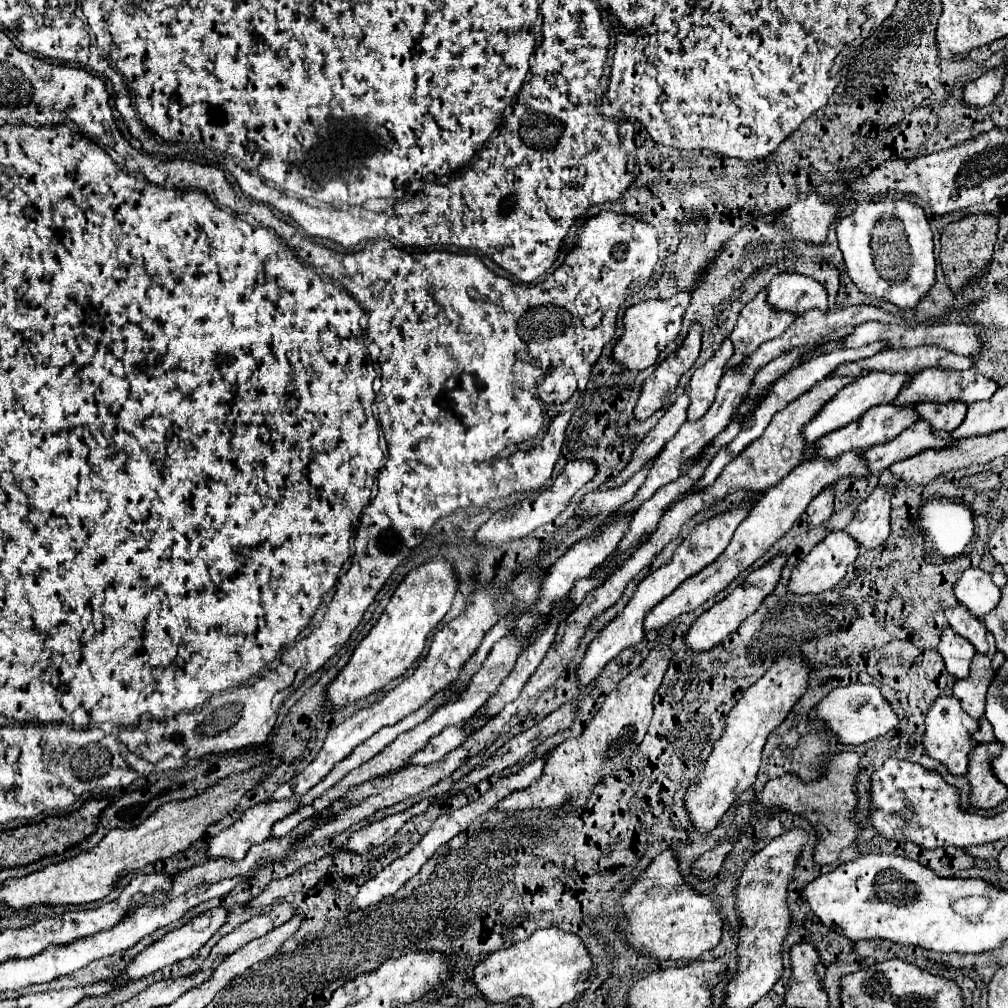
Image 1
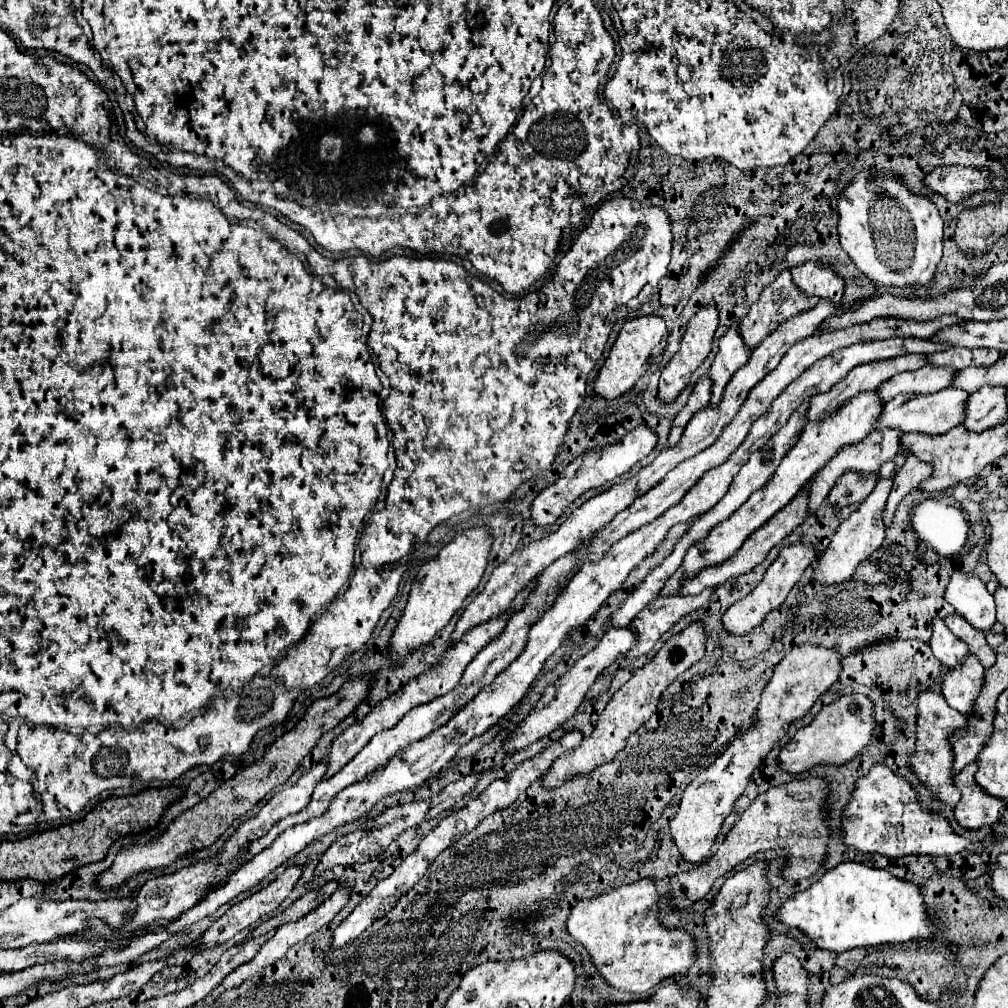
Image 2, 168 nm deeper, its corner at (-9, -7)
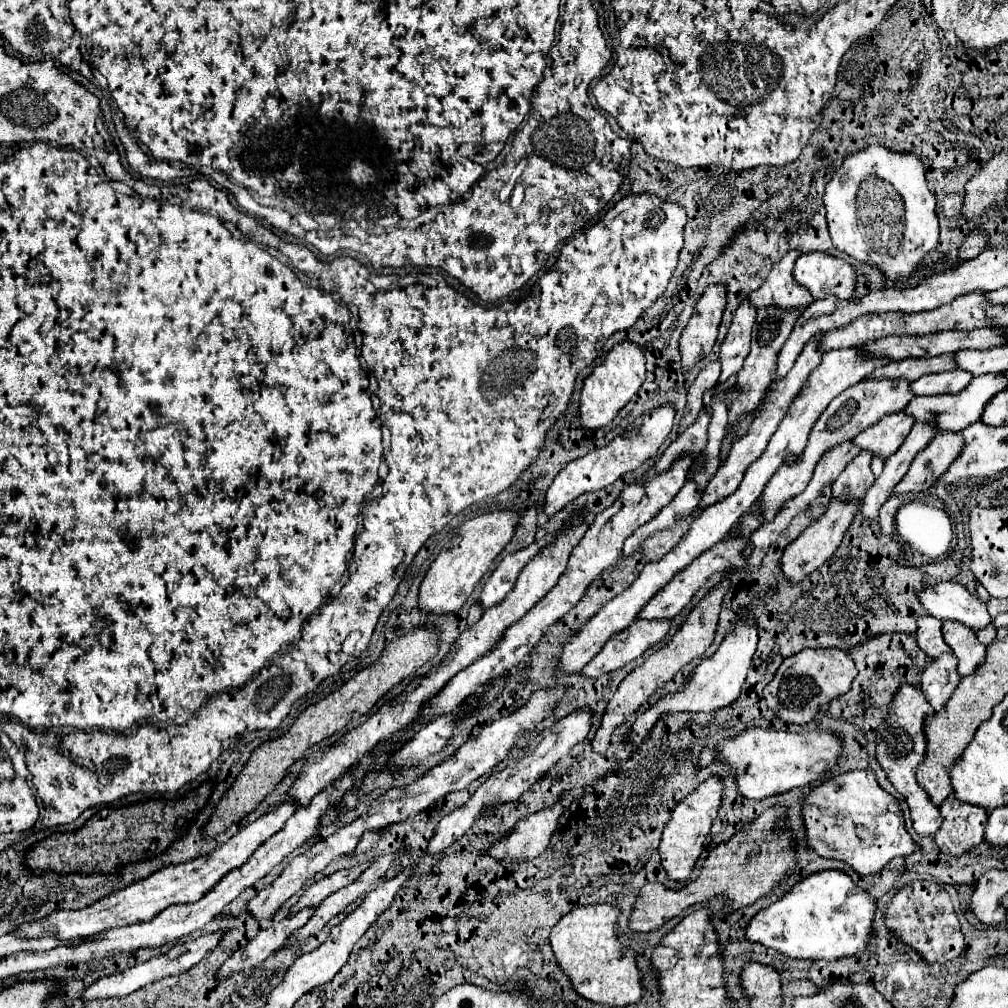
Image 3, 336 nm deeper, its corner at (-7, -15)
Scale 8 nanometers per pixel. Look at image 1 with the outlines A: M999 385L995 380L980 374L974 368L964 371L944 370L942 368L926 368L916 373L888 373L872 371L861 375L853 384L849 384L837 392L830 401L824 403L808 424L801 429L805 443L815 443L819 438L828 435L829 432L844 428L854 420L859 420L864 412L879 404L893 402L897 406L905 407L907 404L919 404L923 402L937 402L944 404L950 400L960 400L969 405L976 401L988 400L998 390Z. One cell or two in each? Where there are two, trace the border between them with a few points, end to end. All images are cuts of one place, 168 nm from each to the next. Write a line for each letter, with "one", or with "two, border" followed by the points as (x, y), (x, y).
A: two, border (915, 373), (903, 387), (893, 401)

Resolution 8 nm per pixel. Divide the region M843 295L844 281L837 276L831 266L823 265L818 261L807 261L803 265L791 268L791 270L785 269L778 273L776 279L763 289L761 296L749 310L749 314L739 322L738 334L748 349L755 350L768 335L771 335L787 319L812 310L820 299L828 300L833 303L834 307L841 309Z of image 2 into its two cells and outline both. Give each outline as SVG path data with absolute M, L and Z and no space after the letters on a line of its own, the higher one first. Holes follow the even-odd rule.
M807 261L803 265L791 268L790 273L802 294L828 300L834 307L841 309L844 281L837 276L831 266L818 261Z
M785 269L781 273L778 273L776 279L763 289L761 296L759 296L757 302L753 303L753 306L749 310L749 314L739 322L738 334L740 334L743 344L748 349L751 351L755 350L761 342L764 342L768 335L771 335L787 319L812 310L813 307L817 306L819 301L820 298L802 294L802 291L798 290L798 287L795 285L790 270Z

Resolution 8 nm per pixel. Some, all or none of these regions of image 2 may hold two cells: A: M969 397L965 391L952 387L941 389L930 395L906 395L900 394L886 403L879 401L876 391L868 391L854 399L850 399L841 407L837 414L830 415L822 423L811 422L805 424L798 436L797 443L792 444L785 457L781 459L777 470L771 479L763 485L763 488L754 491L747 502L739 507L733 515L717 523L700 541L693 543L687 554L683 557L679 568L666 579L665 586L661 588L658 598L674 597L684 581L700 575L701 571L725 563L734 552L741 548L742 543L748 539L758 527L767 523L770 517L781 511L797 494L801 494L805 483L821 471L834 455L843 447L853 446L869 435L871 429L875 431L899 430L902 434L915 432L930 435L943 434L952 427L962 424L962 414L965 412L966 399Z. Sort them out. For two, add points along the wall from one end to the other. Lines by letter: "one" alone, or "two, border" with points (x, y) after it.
A: two, border (884, 403), (873, 422), (873, 428)

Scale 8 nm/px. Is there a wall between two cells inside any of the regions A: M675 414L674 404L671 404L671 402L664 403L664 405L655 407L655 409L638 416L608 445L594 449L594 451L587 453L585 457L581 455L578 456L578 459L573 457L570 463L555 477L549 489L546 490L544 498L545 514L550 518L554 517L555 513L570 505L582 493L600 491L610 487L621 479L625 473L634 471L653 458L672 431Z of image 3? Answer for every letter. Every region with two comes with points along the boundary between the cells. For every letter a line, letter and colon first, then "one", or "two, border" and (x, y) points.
A: one

